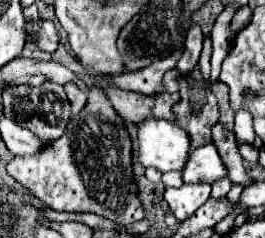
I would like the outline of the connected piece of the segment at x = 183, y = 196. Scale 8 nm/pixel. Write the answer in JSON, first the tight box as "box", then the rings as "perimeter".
{"box":[165,184,211,222],"perimeter":[[[183,184],[181,188],[167,188],[165,200],[173,216],[183,222],[211,196],[211,184]]]}

